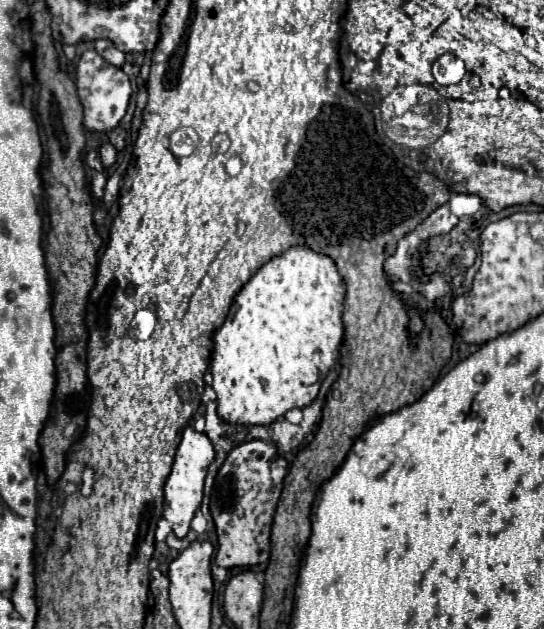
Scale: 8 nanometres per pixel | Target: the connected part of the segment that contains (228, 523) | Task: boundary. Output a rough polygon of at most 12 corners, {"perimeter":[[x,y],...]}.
{"perimeter":[[236,446],[216,474],[216,564],[268,560],[288,462]]}

